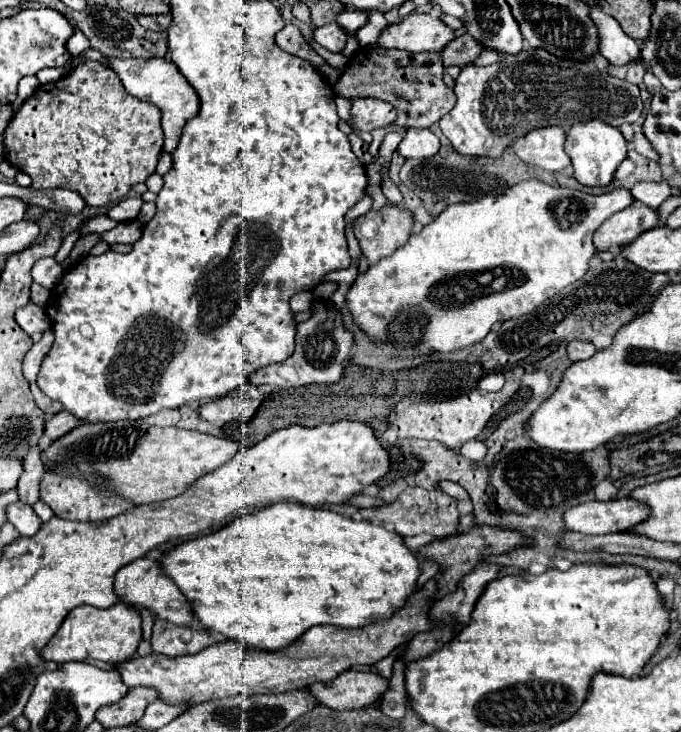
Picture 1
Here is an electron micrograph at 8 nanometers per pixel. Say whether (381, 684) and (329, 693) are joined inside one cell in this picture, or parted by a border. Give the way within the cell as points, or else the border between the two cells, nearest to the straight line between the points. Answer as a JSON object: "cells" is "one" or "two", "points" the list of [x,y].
{"cells":"one","points":[[351,701],[329,694]]}

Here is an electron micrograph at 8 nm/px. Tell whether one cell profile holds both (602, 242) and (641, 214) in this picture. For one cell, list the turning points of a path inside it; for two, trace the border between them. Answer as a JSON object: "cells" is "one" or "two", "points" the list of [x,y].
{"cells":"one","points":[[624,221]]}

